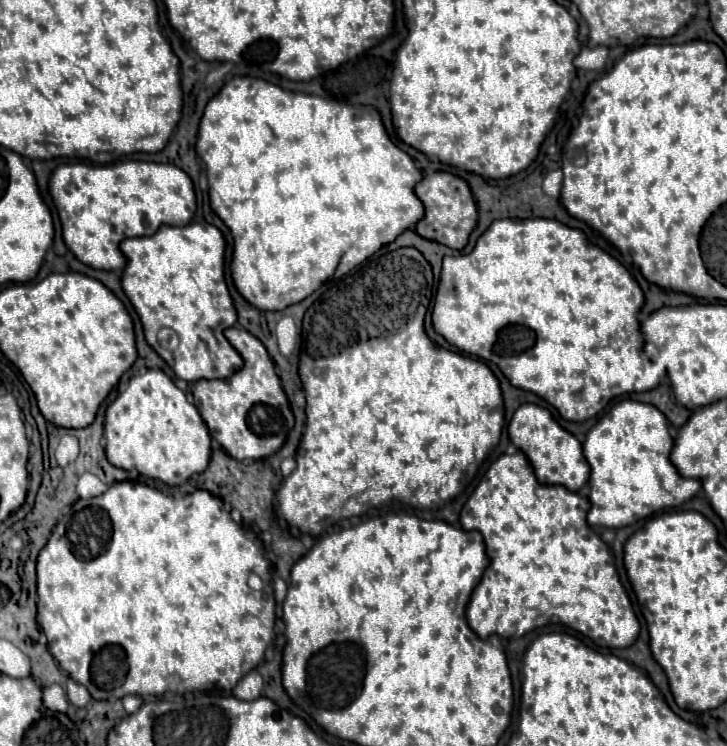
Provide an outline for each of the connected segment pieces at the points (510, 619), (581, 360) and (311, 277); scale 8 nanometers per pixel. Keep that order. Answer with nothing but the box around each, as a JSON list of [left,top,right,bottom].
[[460,453,640,649],[432,219,666,421],[196,77,424,311]]

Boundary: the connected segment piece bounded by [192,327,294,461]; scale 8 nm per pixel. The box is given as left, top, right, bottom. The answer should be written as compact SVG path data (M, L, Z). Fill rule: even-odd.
M228 327L224 335L244 359L244 367L228 379L198 381L192 391L194 405L200 411L210 437L216 439L230 457L238 461L262 459L282 447L290 427L294 425L294 417L282 391L280 379L274 373L274 363L266 353L266 347L246 329Z

